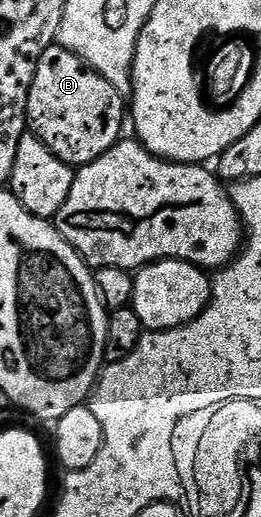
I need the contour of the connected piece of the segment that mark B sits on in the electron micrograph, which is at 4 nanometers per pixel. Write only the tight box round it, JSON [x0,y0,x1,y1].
[27,46,126,166]

